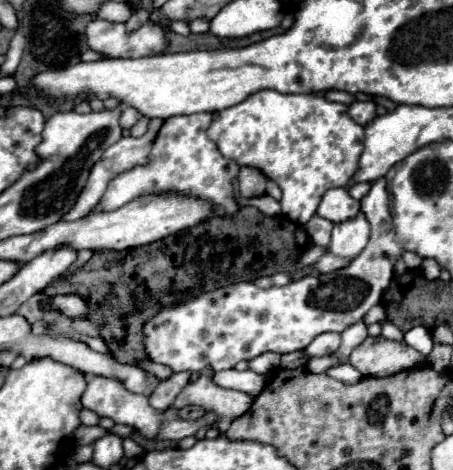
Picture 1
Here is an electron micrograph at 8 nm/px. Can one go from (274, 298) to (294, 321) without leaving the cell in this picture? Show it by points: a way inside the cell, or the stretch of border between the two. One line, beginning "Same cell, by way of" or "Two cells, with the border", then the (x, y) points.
Same cell, by way of (293, 322)

